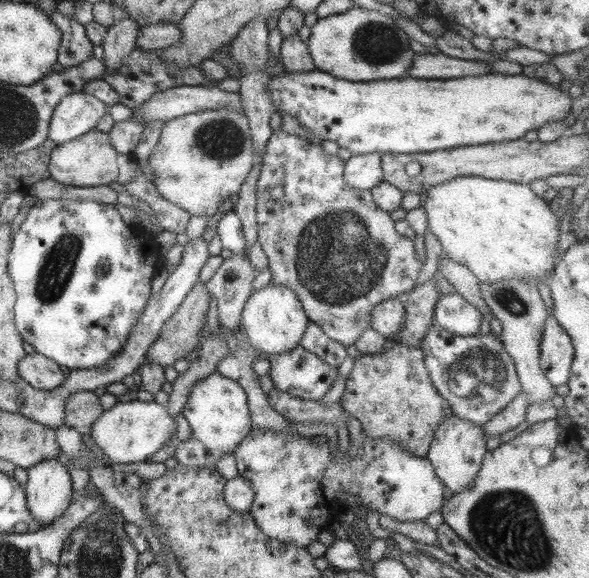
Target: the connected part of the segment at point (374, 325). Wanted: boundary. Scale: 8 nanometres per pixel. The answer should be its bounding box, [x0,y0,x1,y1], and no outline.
[369,298,405,340]

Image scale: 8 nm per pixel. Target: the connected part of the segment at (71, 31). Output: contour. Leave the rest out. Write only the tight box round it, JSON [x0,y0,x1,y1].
[48,10,95,68]

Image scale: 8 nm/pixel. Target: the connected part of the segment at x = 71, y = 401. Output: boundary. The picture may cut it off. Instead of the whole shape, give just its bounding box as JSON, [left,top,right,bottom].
[64,390,104,437]

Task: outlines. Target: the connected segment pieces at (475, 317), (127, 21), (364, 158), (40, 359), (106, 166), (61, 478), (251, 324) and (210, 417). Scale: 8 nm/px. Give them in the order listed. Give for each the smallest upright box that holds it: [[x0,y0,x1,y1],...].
[[434,292,483,337],[101,17,142,71],[344,153,384,190],[17,353,66,391],[50,129,118,188],[25,460,76,528],[240,284,309,355],[174,371,252,467]]

